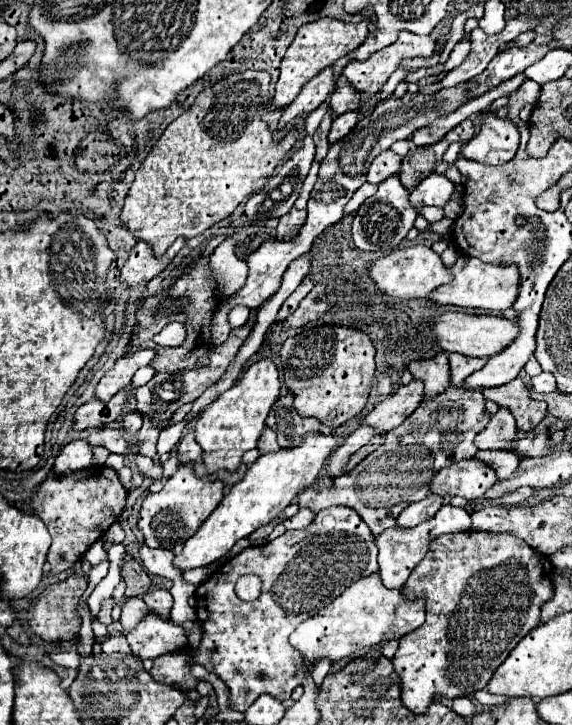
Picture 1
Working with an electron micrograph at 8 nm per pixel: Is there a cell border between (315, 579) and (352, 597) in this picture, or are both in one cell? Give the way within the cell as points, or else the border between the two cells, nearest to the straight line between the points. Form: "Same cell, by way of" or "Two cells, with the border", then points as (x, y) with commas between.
Two cells, with the border (294, 630), (300, 623), (303, 623), (306, 619), (316, 615), (318, 611), (327, 607), (350, 585), (379, 572)

